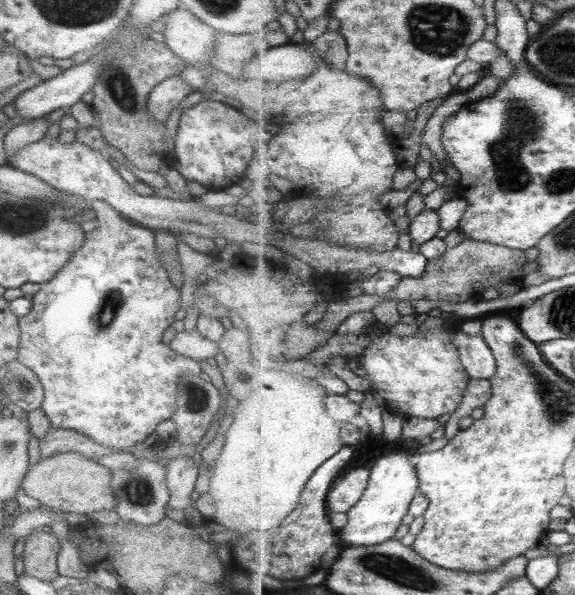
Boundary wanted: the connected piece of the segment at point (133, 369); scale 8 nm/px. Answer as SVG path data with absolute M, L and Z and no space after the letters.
M90 201L90 208L95 210L94 229L86 232L83 242L60 267L55 276L40 285L37 292L32 294L30 311L22 317L17 317L19 327L19 343L16 360L32 370L43 387L43 400L40 409L48 418L49 424L54 429L69 429L77 431L87 438L92 439L102 446L124 449L144 441L158 423L169 419L176 411L177 381L181 375L199 375L199 361L191 360L162 343L162 333L174 320L174 313L180 309L180 290L174 285L162 269L155 249L155 233L153 230L142 226L129 226L123 222L120 214L110 208L104 201Z

